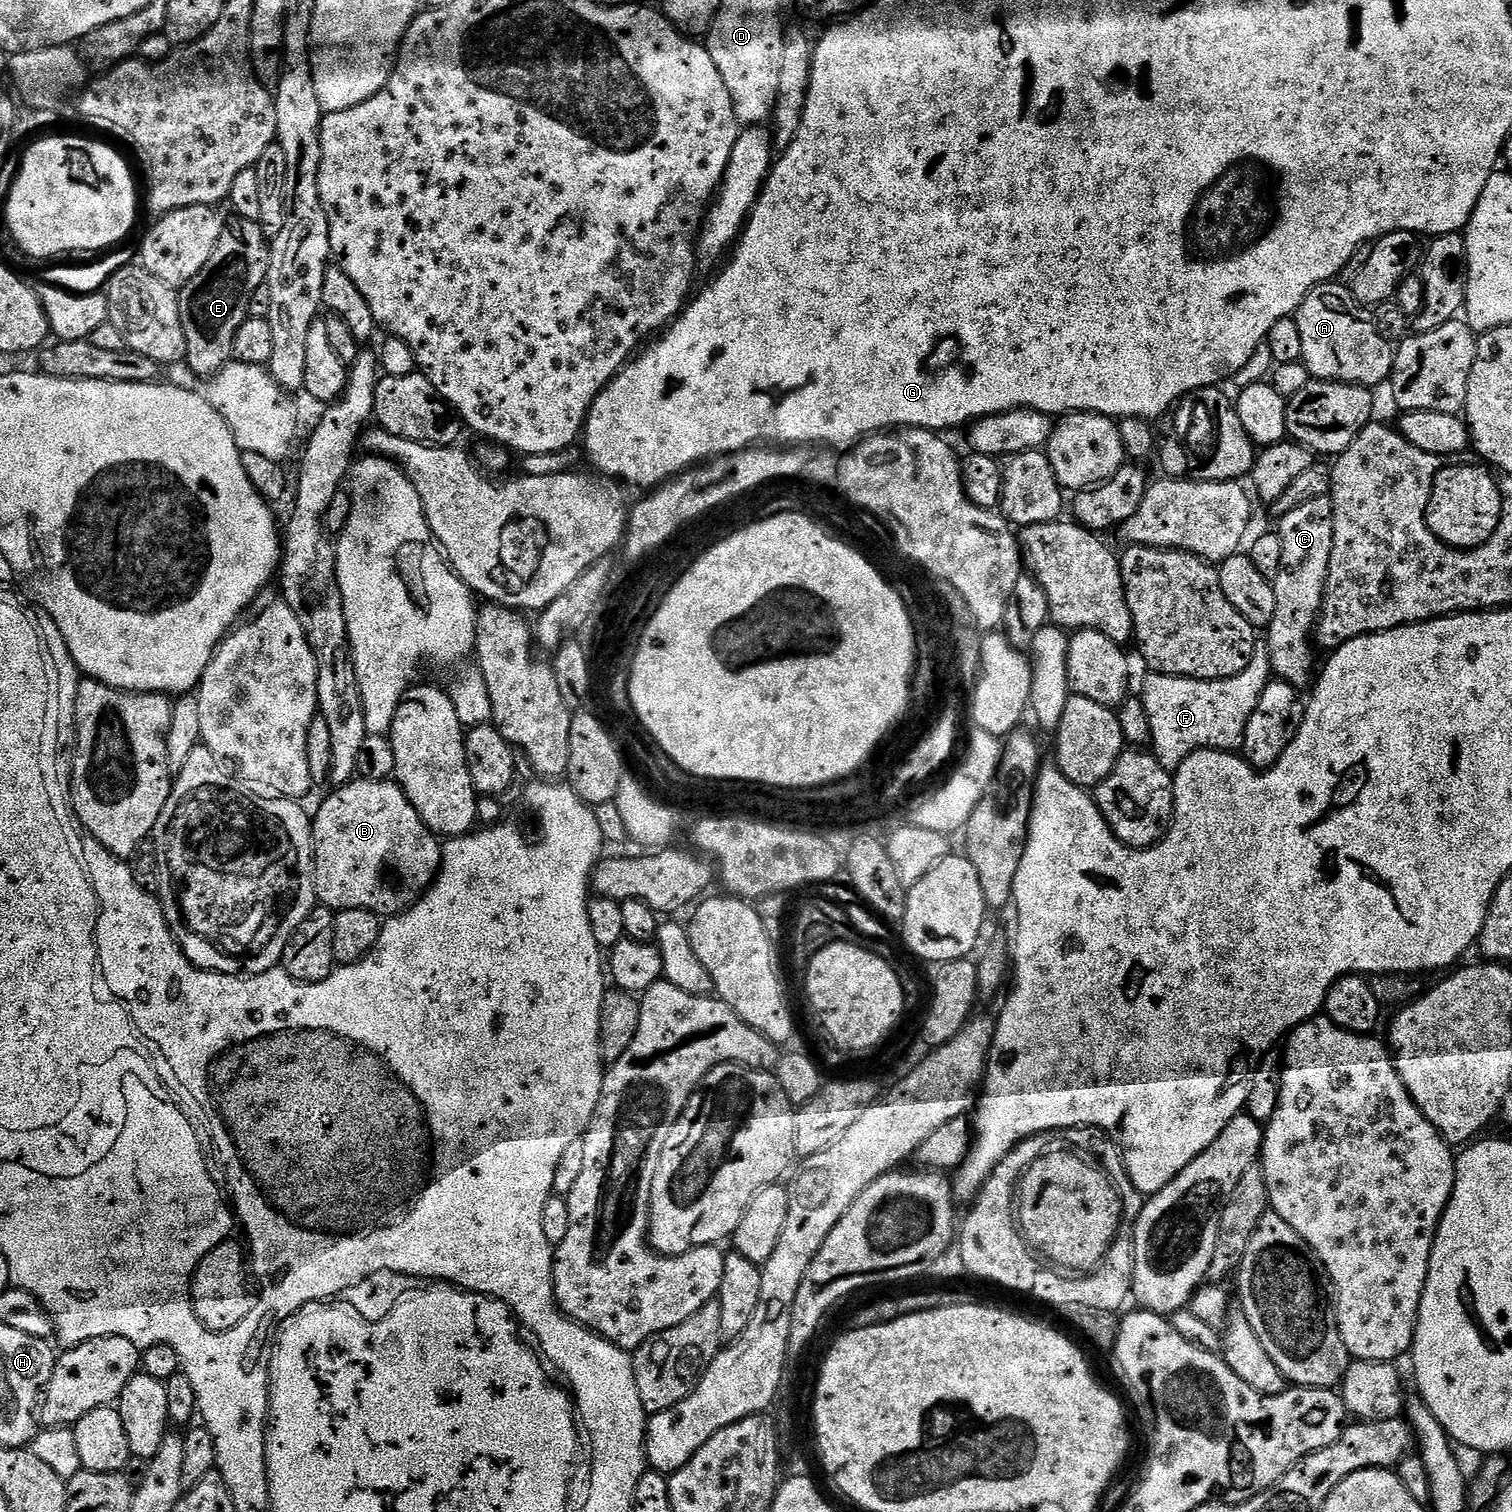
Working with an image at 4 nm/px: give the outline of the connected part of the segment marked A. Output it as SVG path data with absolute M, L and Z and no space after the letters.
M1329 282L1312 288L1296 309L1294 318L1302 334L1302 362L1313 378L1377 386L1391 377L1393 345L1378 334L1373 313L1357 302L1351 287Z

